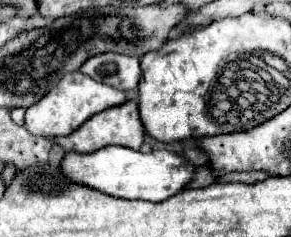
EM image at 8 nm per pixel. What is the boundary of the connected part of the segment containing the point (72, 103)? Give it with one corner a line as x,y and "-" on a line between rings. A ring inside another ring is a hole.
80,71
66,73
48,95
44,95
38,103
34,103
32,107
26,109
26,129
32,135
42,135
42,137
70,135
72,131
76,131
84,121
88,121
98,111
104,111
114,105
122,105
130,97
132,97
130,93
114,89
104,83
98,83
98,81
82,75

